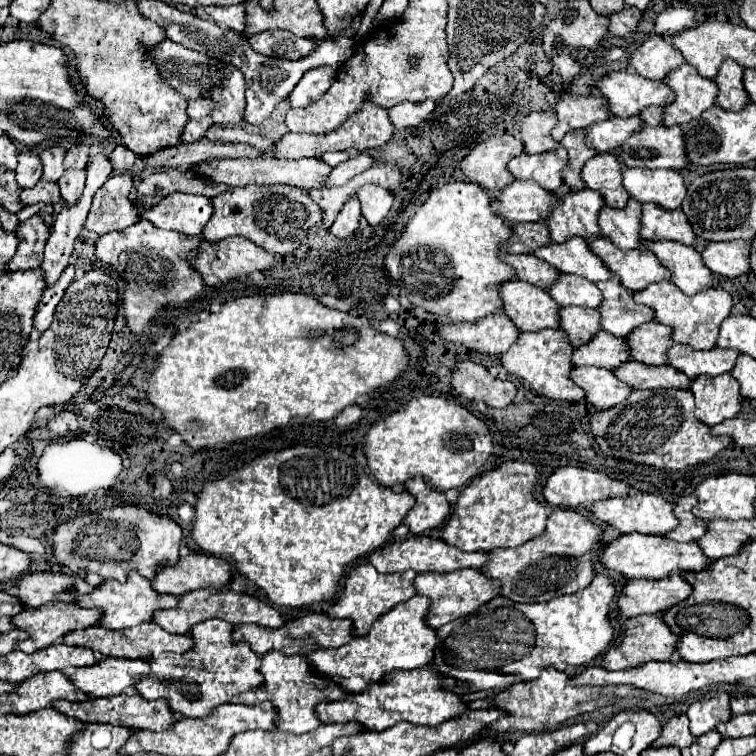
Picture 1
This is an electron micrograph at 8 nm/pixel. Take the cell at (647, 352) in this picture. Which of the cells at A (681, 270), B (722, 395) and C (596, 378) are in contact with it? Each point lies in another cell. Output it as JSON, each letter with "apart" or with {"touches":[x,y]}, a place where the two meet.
{"A":"apart","B":"apart","C":"apart"}

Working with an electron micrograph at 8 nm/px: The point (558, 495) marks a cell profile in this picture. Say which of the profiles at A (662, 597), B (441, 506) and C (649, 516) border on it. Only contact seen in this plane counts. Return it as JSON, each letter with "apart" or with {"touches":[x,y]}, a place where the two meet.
{"A":"apart","B":"apart","C":{"touches":[610,498]}}

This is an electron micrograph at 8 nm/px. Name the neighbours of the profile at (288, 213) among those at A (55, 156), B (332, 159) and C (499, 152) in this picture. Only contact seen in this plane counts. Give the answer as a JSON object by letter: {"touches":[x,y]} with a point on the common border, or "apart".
{"A":"apart","B":"apart","C":"apart"}

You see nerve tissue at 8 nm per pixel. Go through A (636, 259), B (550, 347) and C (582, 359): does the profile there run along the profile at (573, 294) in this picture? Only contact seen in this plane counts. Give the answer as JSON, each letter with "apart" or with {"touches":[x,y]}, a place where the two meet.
{"A":"apart","B":"apart","C":"apart"}

